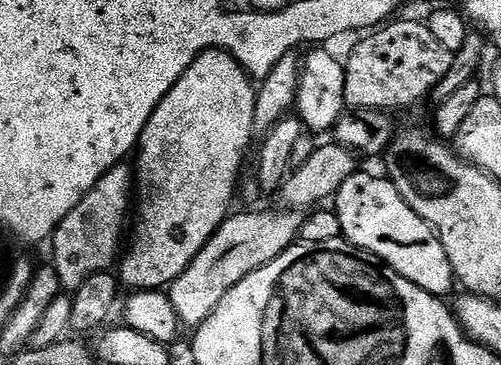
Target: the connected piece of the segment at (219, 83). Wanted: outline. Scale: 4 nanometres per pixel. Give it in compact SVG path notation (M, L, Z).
M211 50L202 52L196 57L190 69L179 78L176 86L172 86L172 90L168 90L166 97L156 106L152 118L144 126L140 147L136 152L136 157L138 156L138 168L136 164L136 212L138 208L138 225L134 228L134 241L131 242L130 249L128 249L128 244L120 260L120 268L122 264L120 280L125 287L127 284L127 289L162 290L173 284L174 279L180 274L184 274L187 266L194 261L196 254L200 254L200 250L210 241L214 231L225 222L227 216L231 215L232 207L230 208L230 203L234 200L234 187L238 184L238 171L241 170L242 159L245 158L246 151L250 148L250 139L256 136L254 119L256 118L257 97L255 81L238 65L236 58L232 58L221 50Z

